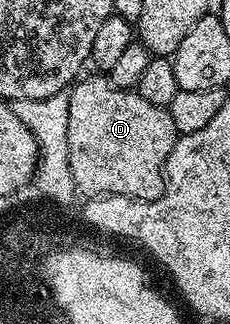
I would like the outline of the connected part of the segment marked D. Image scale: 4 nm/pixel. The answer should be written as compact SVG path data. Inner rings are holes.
M98 73L93 74L94 75L90 76L87 74L85 77L79 78L68 91L70 96L70 100L68 101L68 161L72 165L72 177L74 178L75 188L77 188L81 194L83 191L83 196L86 197L124 195L128 199L159 199L162 195L164 185L166 184L166 162L180 134L172 121L169 110L158 105L151 105L148 101L144 101L144 97L140 97L137 90L117 87L115 83L110 82L109 78L103 77Z

